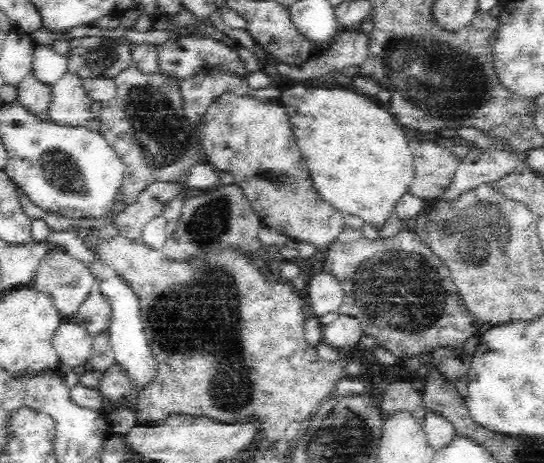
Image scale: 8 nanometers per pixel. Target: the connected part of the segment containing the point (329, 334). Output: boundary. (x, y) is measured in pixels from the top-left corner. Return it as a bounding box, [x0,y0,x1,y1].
[322,316,364,348]

